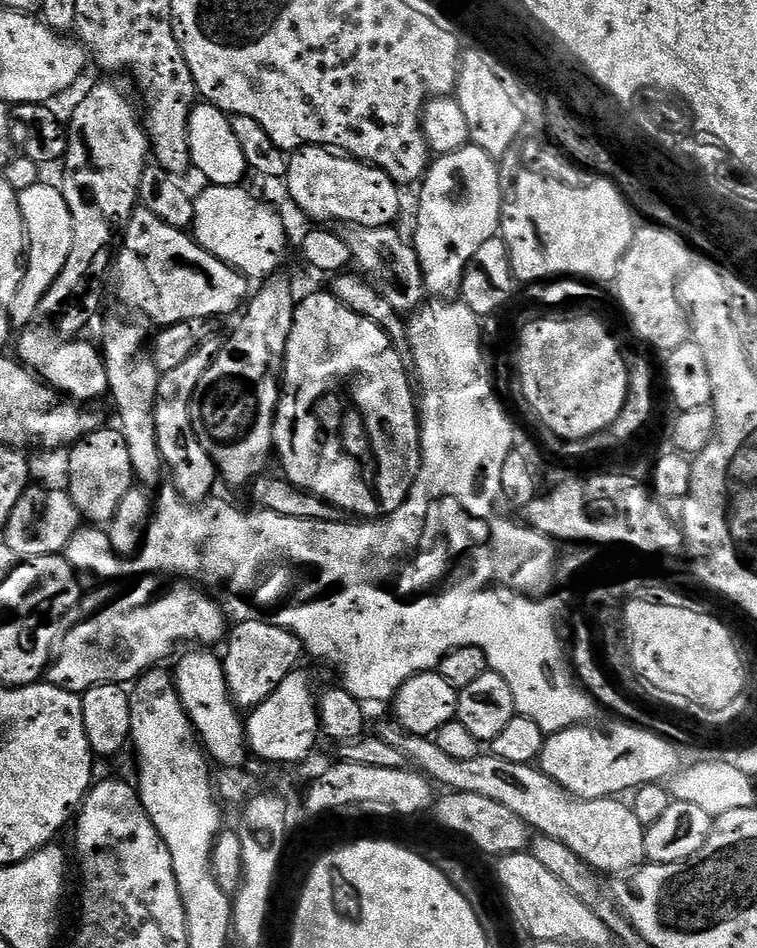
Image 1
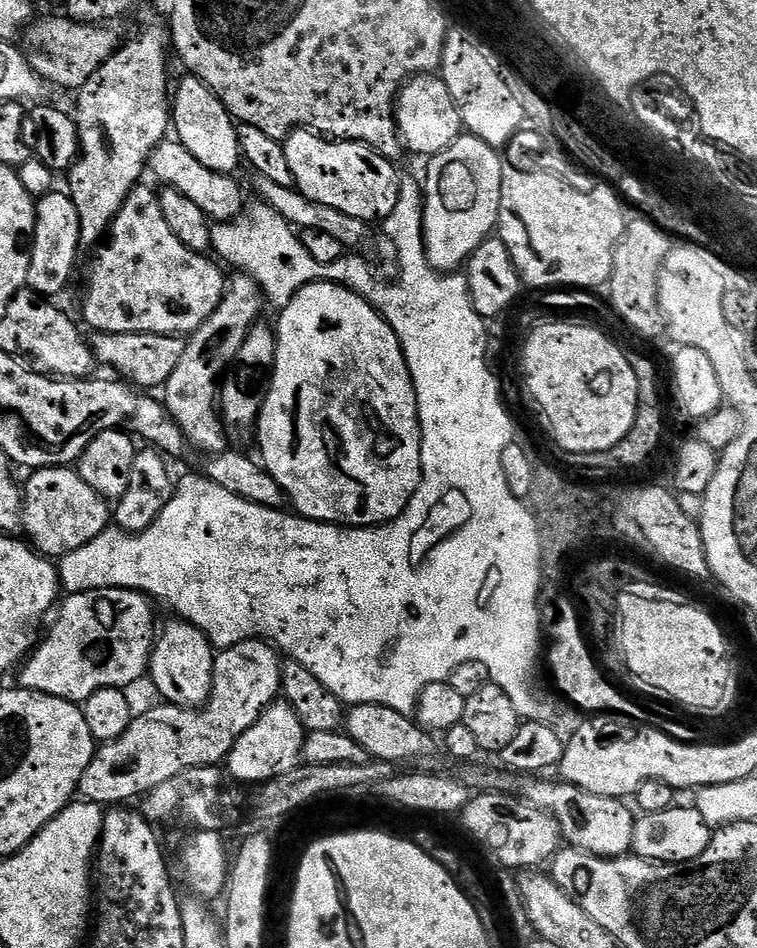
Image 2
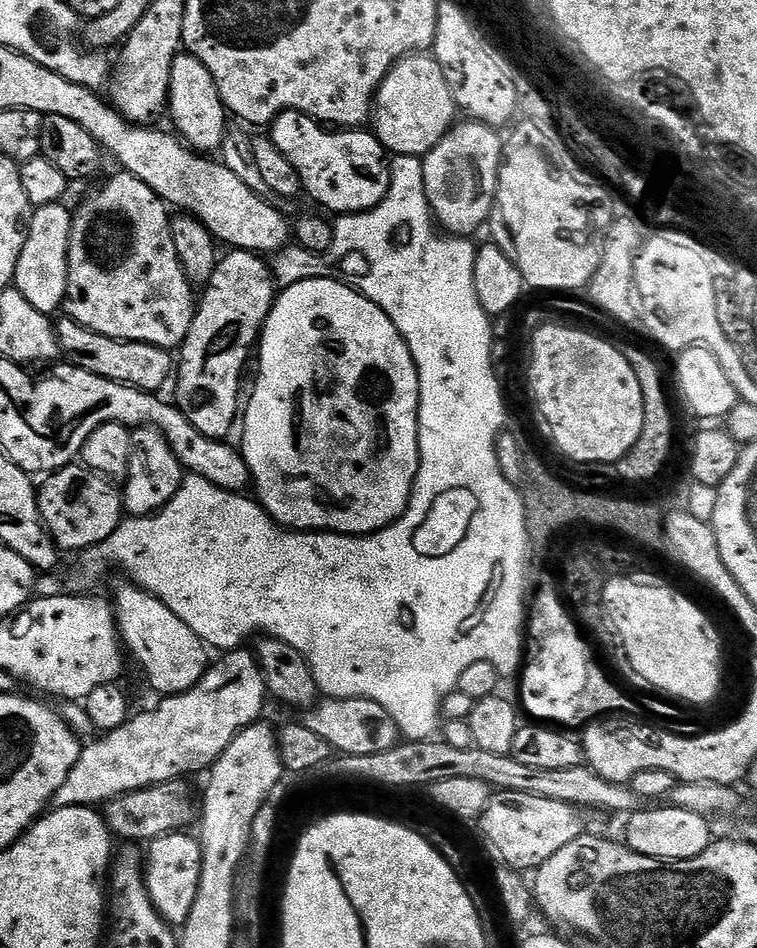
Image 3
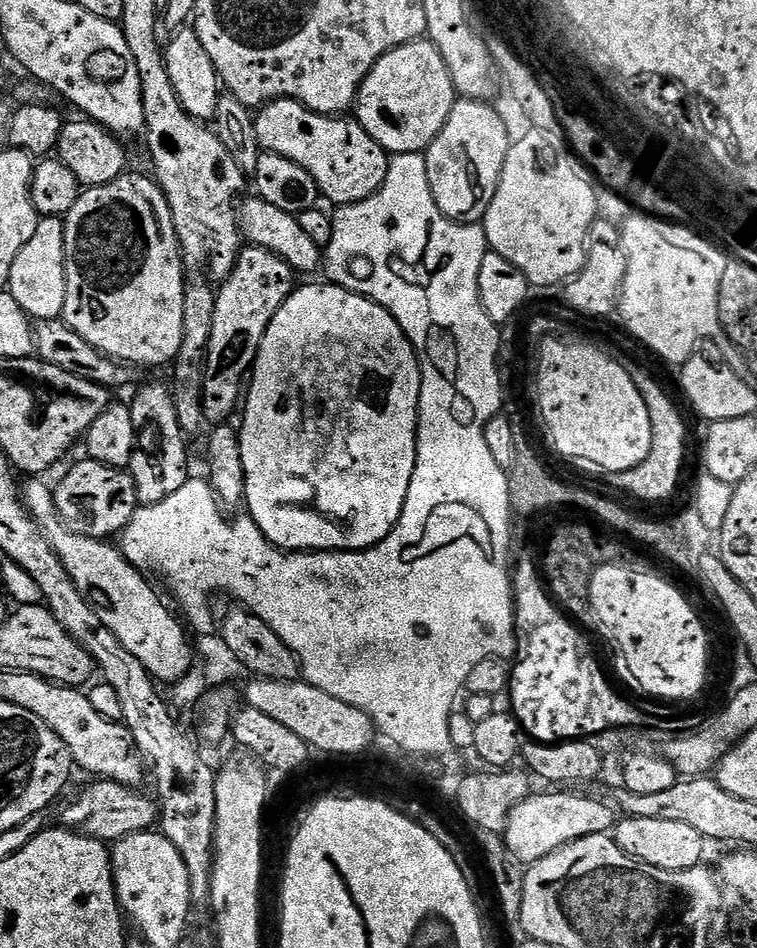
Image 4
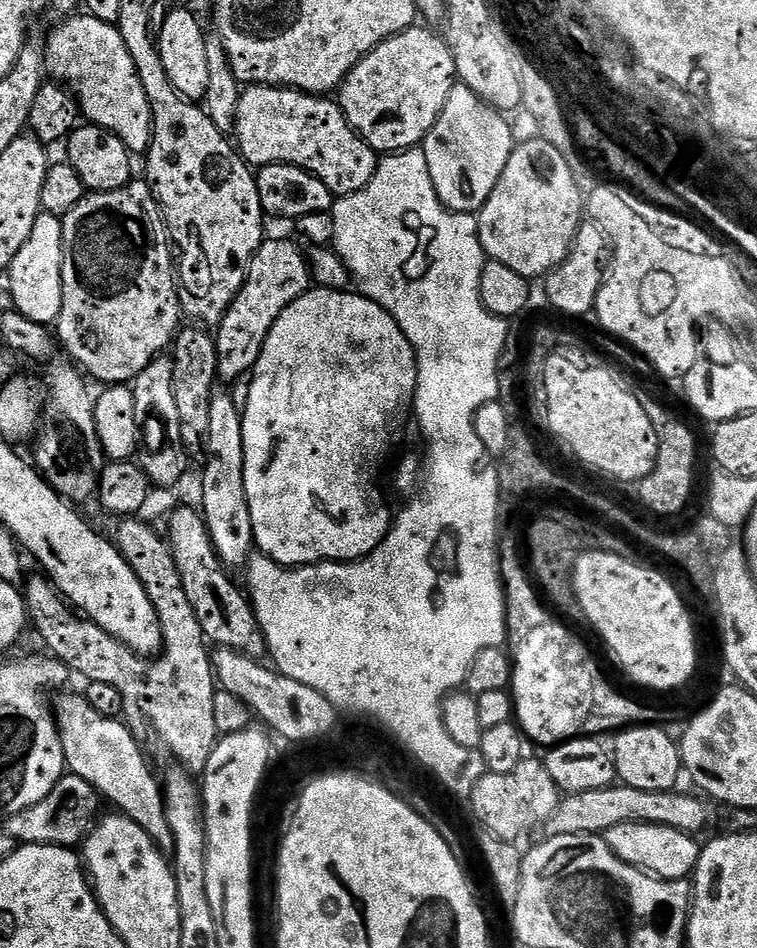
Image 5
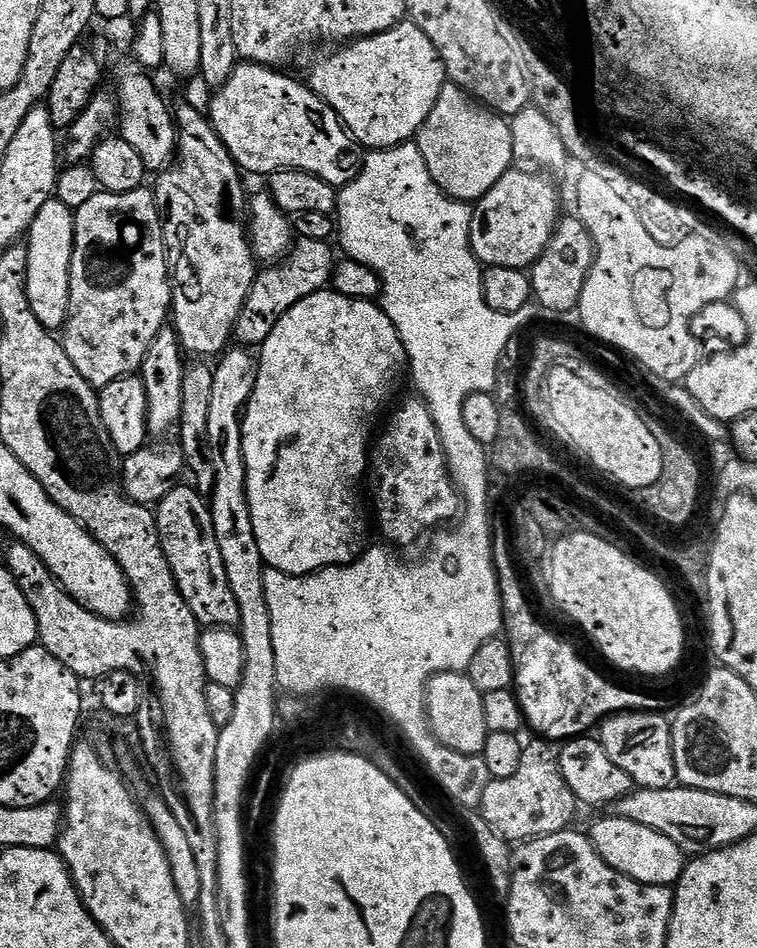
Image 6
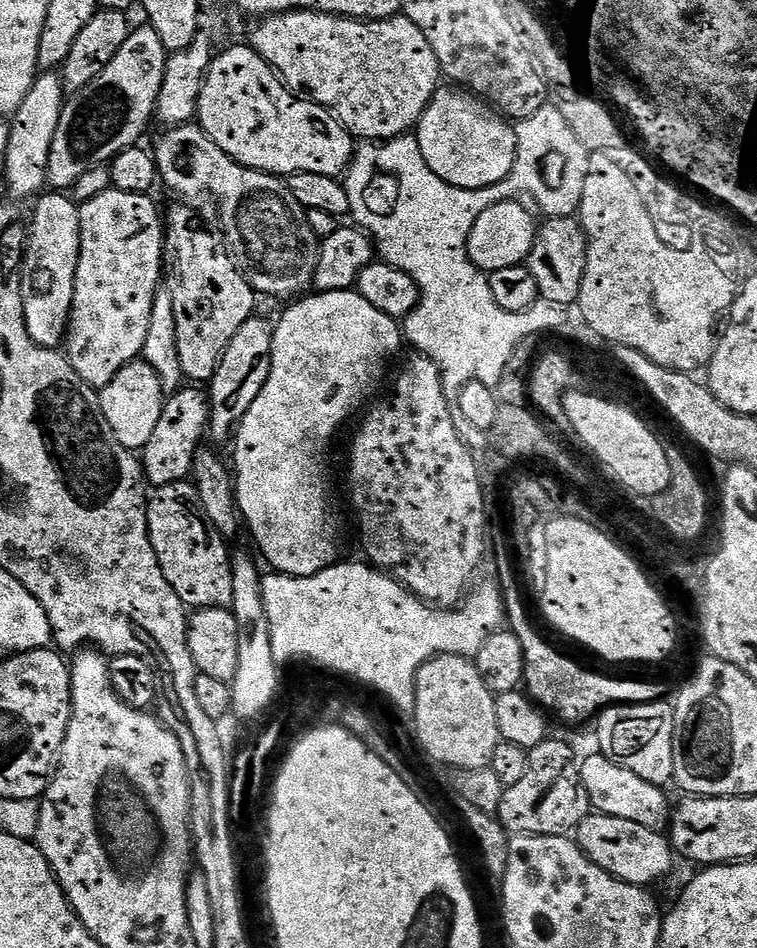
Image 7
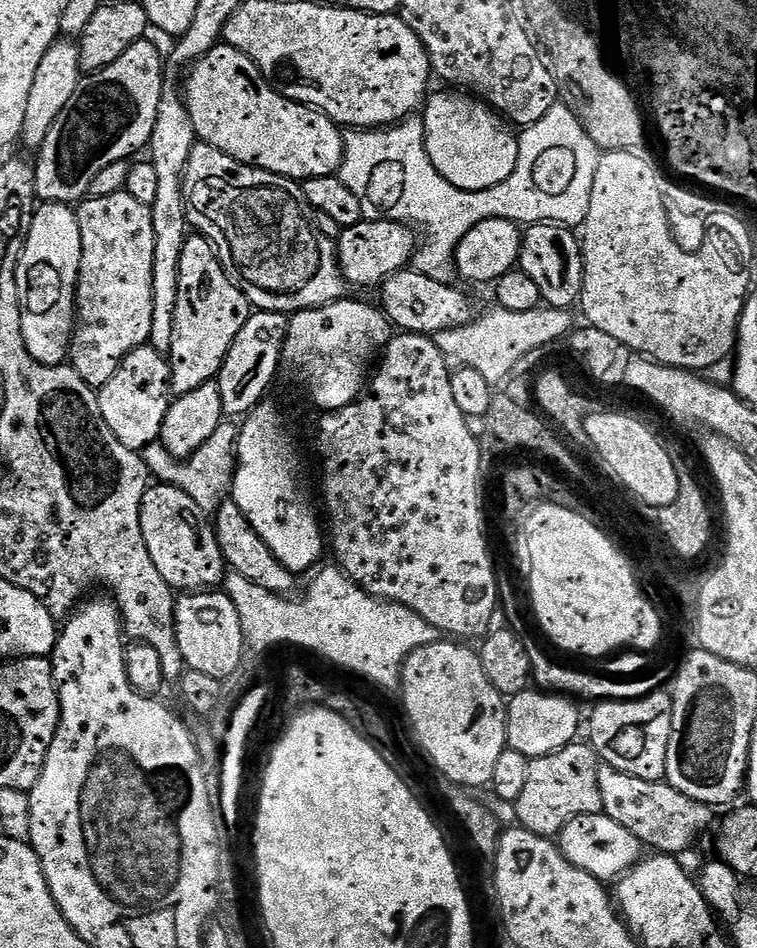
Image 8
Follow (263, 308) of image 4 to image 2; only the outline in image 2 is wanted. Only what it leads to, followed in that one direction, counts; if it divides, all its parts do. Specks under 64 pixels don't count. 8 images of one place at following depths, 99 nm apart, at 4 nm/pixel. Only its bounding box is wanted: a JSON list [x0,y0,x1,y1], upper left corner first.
[162,274,262,457]

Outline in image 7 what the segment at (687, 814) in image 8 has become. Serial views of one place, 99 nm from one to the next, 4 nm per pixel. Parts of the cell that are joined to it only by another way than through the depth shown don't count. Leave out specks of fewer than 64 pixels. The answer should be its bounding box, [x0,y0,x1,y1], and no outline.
[580,754,670,829]

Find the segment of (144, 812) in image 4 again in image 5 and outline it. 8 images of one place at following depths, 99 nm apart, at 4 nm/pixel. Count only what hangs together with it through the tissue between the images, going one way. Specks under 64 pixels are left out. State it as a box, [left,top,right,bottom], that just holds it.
[2,774,101,849]

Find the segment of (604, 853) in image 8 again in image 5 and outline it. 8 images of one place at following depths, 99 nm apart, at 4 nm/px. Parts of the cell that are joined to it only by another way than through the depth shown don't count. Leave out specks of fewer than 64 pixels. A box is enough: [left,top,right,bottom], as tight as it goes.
[603,822,702,880]

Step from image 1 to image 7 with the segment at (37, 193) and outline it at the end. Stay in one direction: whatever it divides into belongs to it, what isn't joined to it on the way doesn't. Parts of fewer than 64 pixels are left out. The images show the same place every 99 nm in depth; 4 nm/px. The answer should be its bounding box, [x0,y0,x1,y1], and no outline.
[20,190,80,349]

